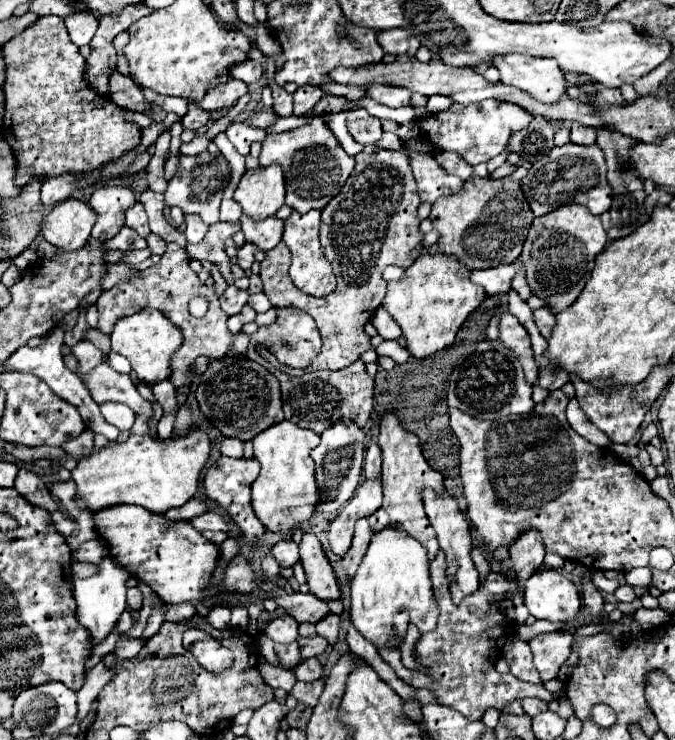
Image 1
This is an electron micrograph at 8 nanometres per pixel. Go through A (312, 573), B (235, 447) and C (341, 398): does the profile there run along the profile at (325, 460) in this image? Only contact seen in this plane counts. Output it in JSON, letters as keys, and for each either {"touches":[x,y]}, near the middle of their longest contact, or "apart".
{"A":"apart","B":"apart","C":{"touches":[343,420]}}

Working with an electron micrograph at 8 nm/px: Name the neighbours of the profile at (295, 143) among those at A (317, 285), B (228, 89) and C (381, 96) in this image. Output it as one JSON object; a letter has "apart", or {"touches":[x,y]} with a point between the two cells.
{"A":{"touches":[306,212]},"B":"apart","C":"apart"}

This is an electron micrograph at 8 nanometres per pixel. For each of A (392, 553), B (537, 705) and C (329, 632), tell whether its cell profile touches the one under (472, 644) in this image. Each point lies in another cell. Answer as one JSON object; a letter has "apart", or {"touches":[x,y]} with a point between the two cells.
{"A":{"touches":[434,600]},"B":{"touches":[536,697]},"C":"apart"}

